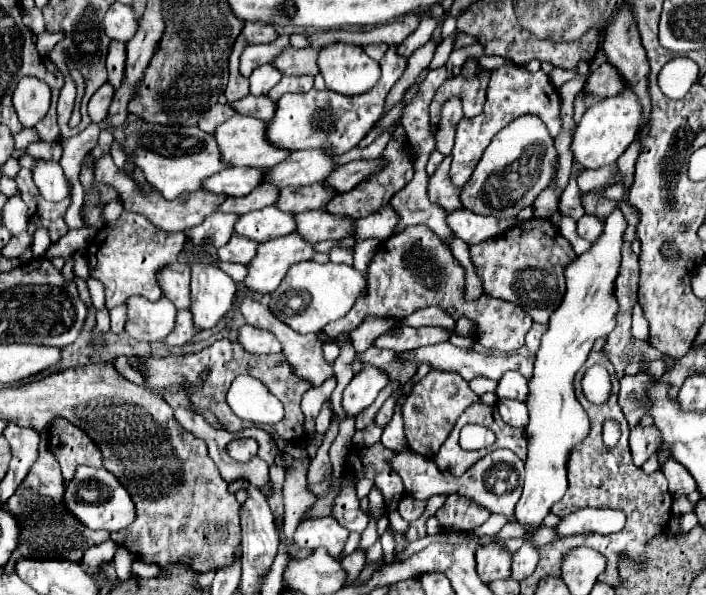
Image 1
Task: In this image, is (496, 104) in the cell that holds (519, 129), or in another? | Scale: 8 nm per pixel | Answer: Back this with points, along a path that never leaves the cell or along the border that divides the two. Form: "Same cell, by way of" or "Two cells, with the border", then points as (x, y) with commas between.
Two cells, with the border (491, 139), (494, 139), (504, 128), (507, 128), (511, 121), (528, 114), (539, 116), (547, 126), (547, 129)

